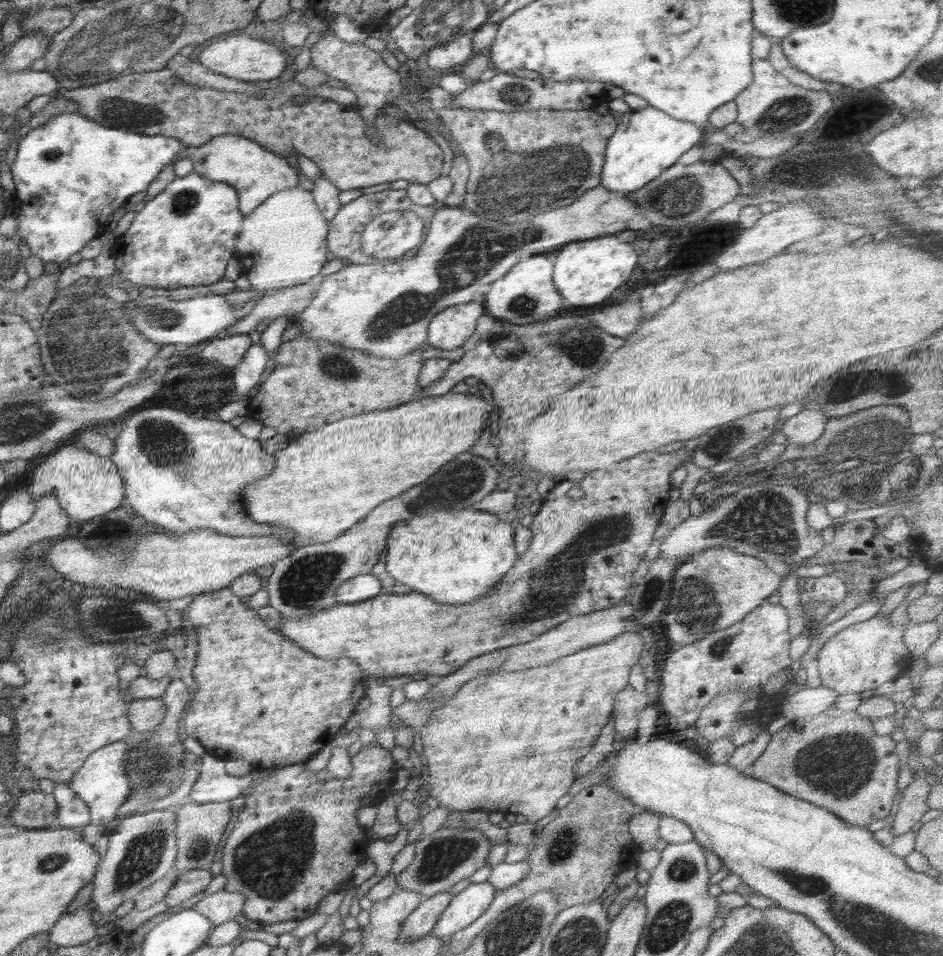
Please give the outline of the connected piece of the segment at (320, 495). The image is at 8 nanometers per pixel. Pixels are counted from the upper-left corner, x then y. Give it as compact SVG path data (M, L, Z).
M471 390L463 393L450 392L437 397L424 397L418 398L407 402L405 405L397 407L391 407L388 410L374 411L353 417L346 417L336 422L327 424L319 428L318 430L302 433L300 436L290 436L288 446L282 449L274 456L274 469L272 473L266 477L258 478L248 484L242 489L242 504L244 504L244 510L248 514L250 520L258 522L258 524L266 523L271 526L280 526L280 528L286 528L286 530L292 530L294 532L294 542L297 548L309 546L310 544L330 542L342 533L354 526L359 520L369 515L380 503L388 498L394 498L398 494L402 494L404 490L428 480L442 464L454 461L454 457L458 454L466 451L470 451L473 448L475 441L482 435L482 430L489 426L489 419L492 409L496 408L493 404L490 396L487 392L482 394L481 391Z

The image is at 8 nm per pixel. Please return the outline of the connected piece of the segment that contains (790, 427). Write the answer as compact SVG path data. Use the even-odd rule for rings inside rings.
M803 408L798 414L783 421L781 431L786 436L786 444L809 445L822 436L829 419L820 409Z

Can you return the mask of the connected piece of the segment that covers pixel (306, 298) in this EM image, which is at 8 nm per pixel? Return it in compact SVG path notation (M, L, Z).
M343 259L326 261L320 272L316 276L312 276L304 284L286 287L274 292L274 294L266 294L266 296L256 301L252 312L246 318L242 318L234 326L228 326L226 330L213 338L221 339L235 334L248 334L251 330L258 329L259 324L264 319L270 319L270 322L272 322L282 315L288 315L288 318L292 318L294 314L301 313L308 308L324 277L342 270L345 263L347 262Z

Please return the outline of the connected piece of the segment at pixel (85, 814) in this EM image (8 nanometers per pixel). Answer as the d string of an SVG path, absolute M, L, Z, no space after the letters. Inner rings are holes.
M56 782L52 794L58 805L57 819L54 822L56 827L76 829L90 825L88 805L68 785Z

